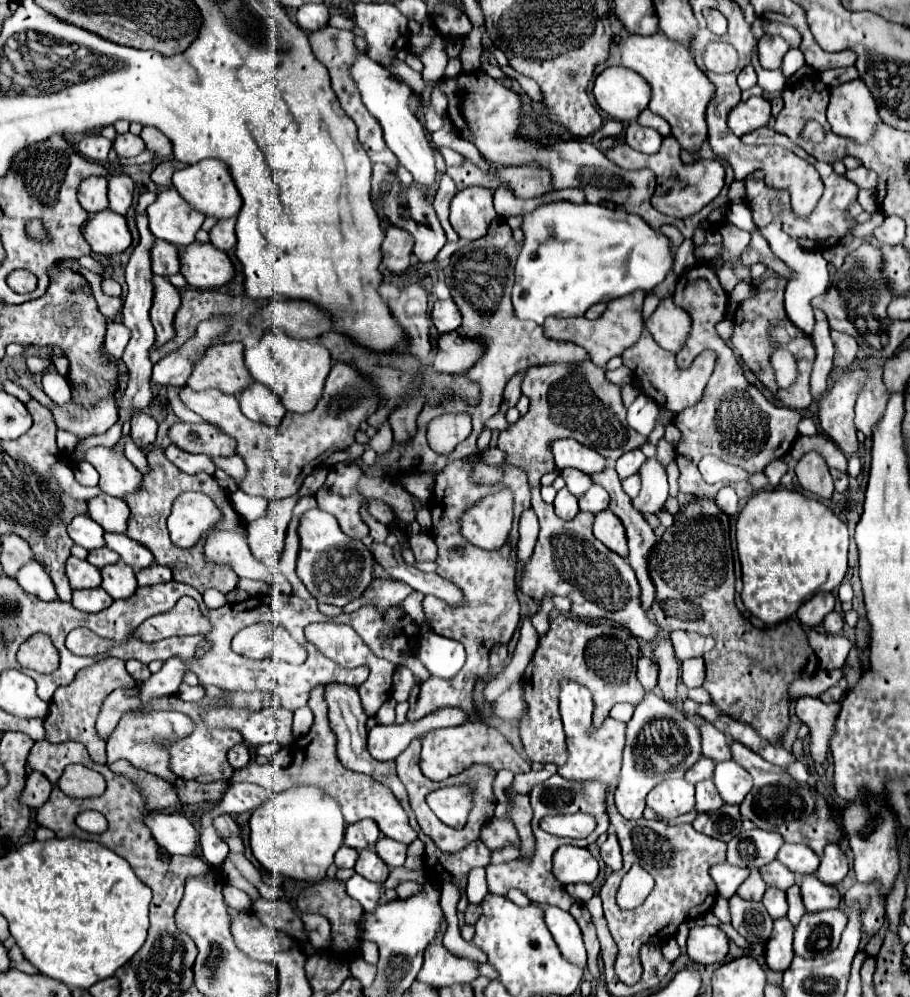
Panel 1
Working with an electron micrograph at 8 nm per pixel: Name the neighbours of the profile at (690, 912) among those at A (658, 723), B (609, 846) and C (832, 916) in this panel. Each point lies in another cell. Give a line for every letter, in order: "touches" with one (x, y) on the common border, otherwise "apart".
A: touches (620, 812)
B: touches (619, 847)
C: apart

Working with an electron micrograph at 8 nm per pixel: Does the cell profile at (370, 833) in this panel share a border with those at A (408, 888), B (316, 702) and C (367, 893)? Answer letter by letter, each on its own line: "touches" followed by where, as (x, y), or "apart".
A: apart
B: touches (372, 820)
C: apart

